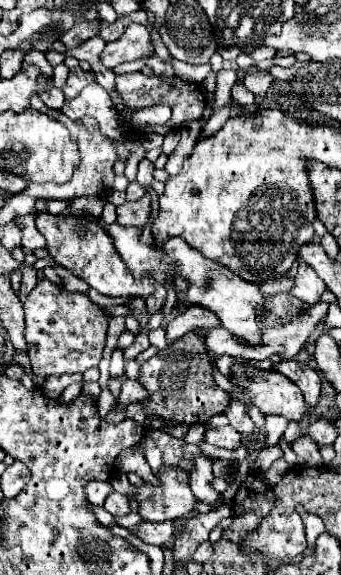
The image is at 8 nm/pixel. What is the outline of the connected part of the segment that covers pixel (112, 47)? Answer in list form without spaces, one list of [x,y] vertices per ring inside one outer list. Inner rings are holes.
[[[131,23],[117,41],[105,45],[101,53],[101,63],[107,69],[113,69],[121,63],[135,59],[149,59],[153,55],[155,55],[155,45],[149,39],[149,29],[145,25]]]

